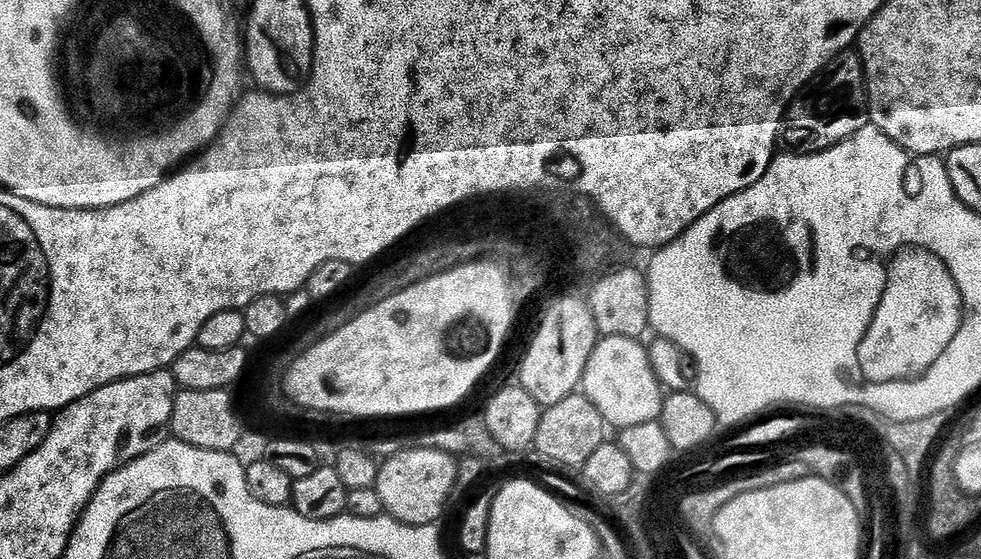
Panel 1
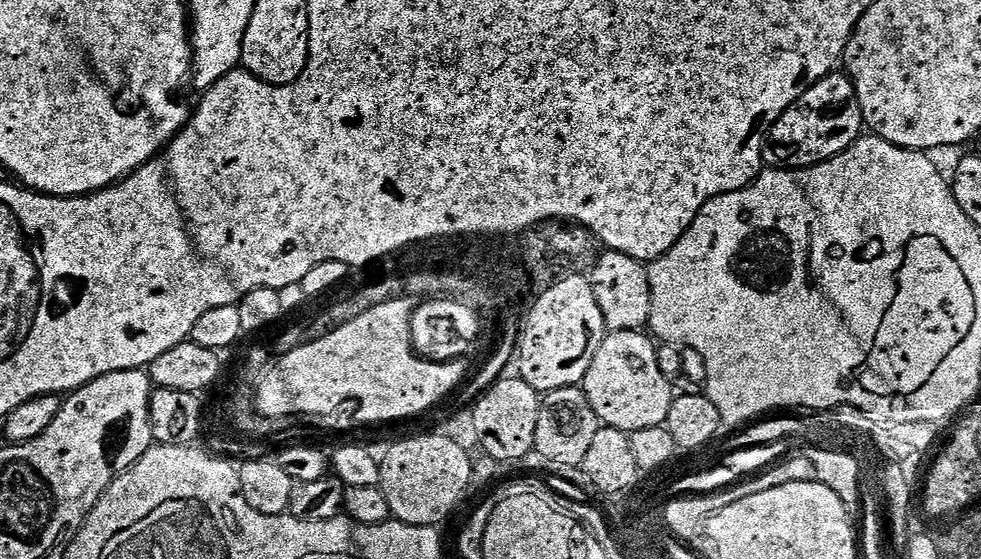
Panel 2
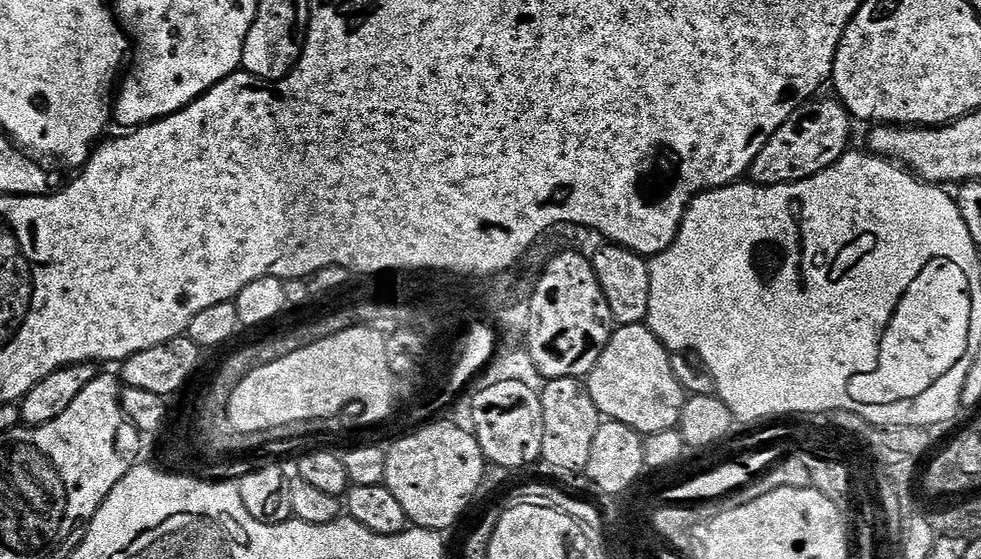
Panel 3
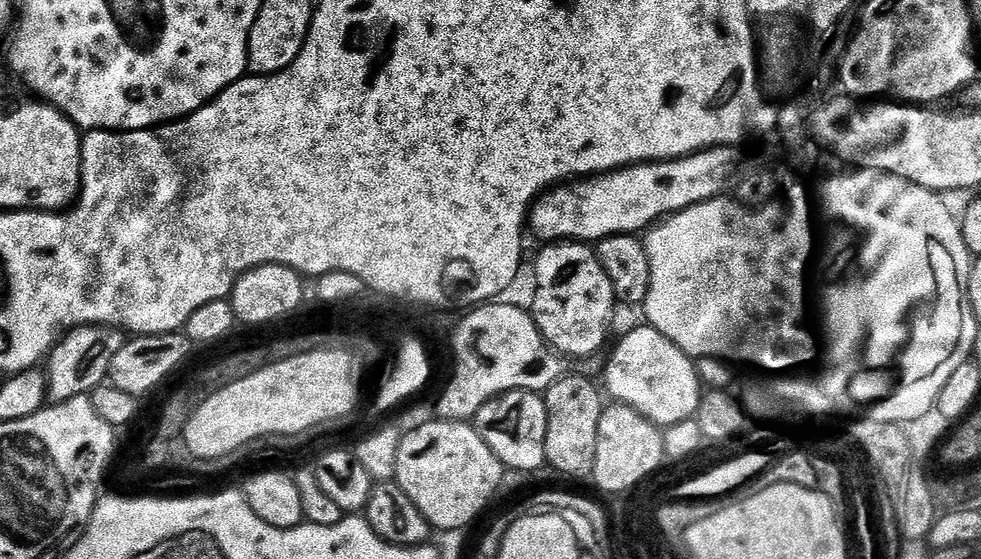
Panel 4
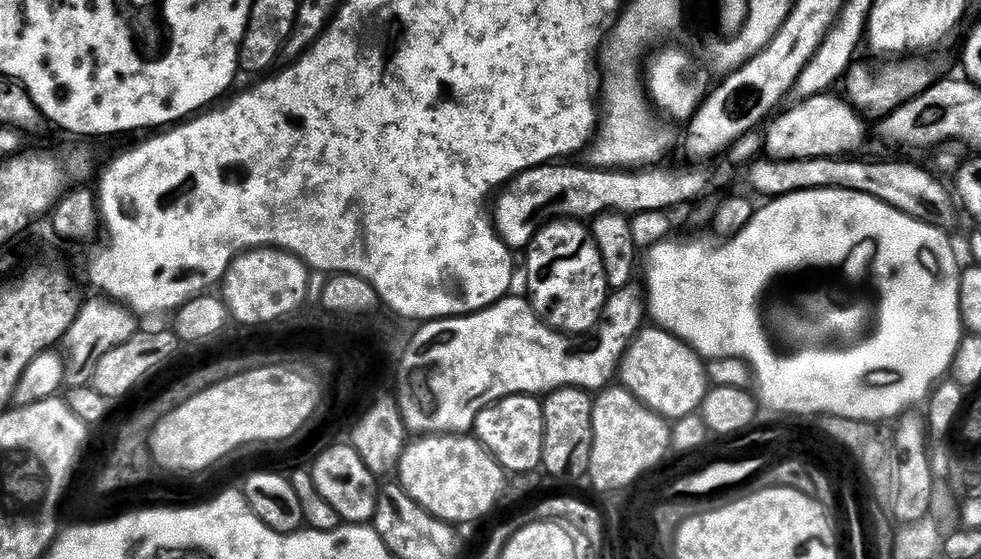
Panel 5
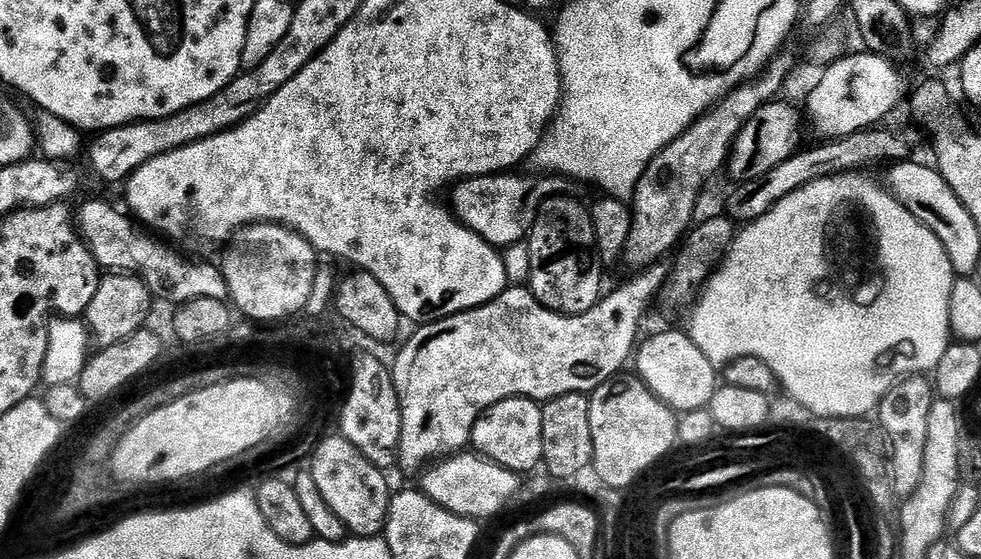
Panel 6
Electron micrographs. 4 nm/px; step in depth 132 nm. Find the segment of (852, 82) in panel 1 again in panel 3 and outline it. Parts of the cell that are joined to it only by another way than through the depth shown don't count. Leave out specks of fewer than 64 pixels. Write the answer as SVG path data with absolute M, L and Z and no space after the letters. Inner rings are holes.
M813 98L803 104L776 133L762 146L758 158L754 158L750 169L750 180L754 184L789 184L810 178L838 162L849 151L848 139L852 136L853 117L839 99L820 100Z

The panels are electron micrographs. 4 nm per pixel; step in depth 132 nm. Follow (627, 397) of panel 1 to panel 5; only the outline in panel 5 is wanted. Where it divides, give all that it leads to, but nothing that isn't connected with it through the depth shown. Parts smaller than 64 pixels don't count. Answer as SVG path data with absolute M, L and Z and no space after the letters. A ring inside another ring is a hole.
M655 326L645 327L632 339L618 365L618 380L647 408L672 422L699 413L710 391L705 361L689 344Z

